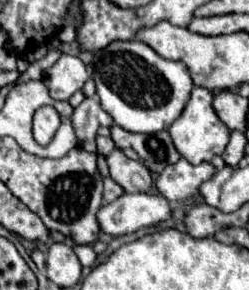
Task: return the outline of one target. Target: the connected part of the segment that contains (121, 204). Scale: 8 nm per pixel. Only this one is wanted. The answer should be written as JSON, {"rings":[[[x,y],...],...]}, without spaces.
{"rings":[[[123,193],[113,203],[99,209],[99,227],[109,235],[133,233],[141,227],[151,227],[171,219],[171,205],[163,195],[151,193]]]}

